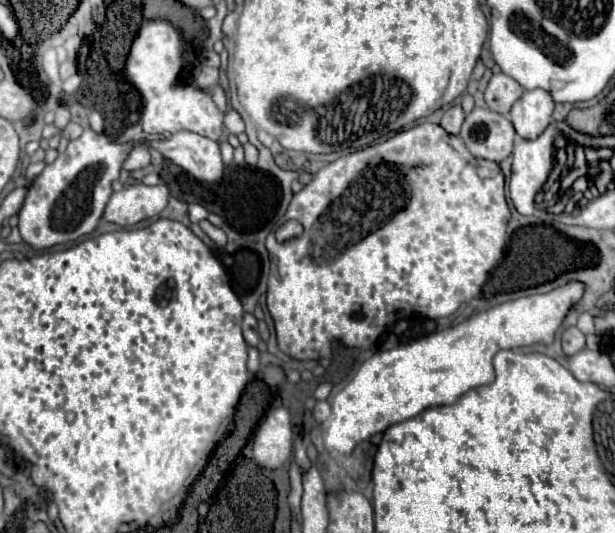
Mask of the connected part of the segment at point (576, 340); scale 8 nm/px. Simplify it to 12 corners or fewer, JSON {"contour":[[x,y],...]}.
{"contour":[[578,328],[562,334],[562,350],[572,356],[586,348],[586,336]]}

